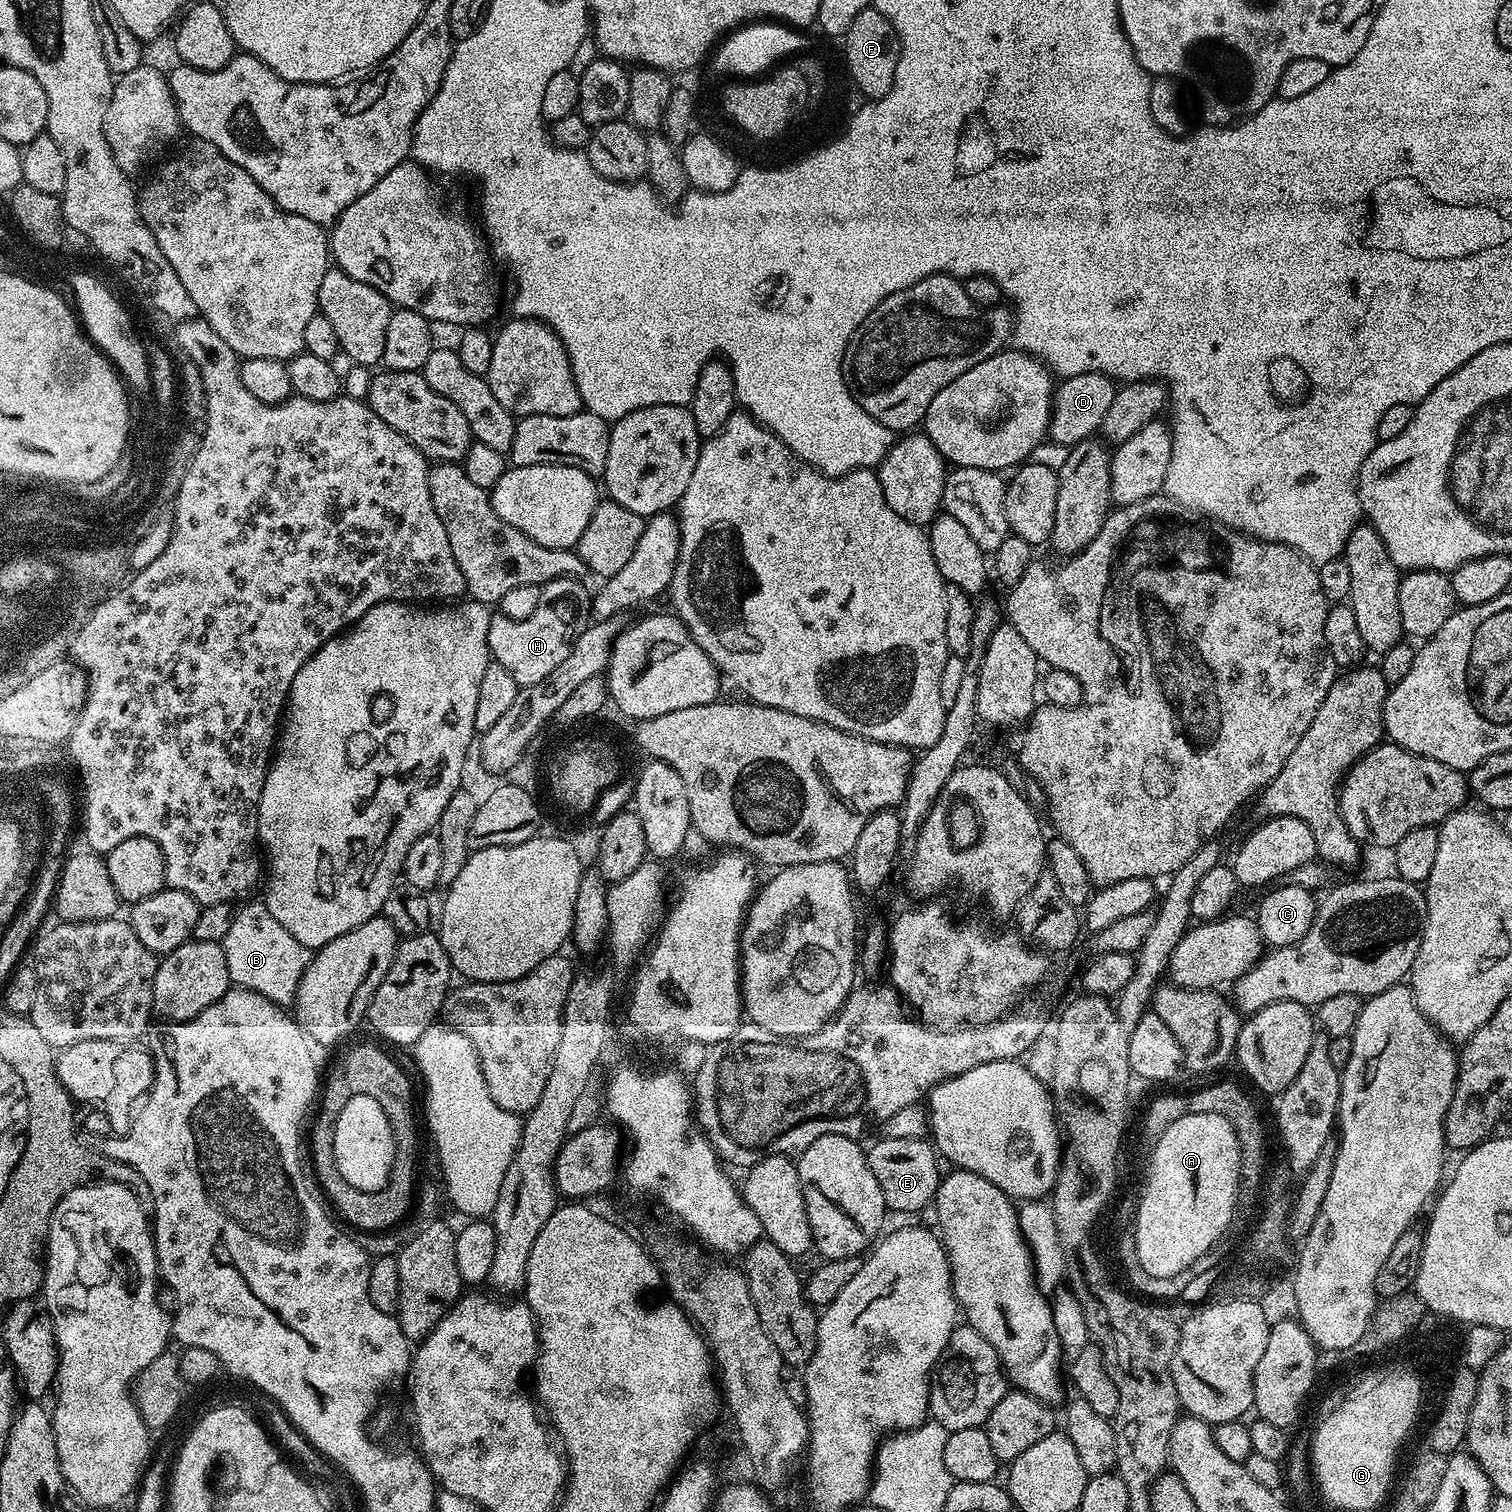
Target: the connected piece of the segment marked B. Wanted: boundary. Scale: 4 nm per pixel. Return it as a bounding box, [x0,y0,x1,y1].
[223,902,310,1006]

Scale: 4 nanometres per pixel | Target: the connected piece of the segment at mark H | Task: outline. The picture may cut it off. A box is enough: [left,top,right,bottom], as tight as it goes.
[488,576,592,686]

